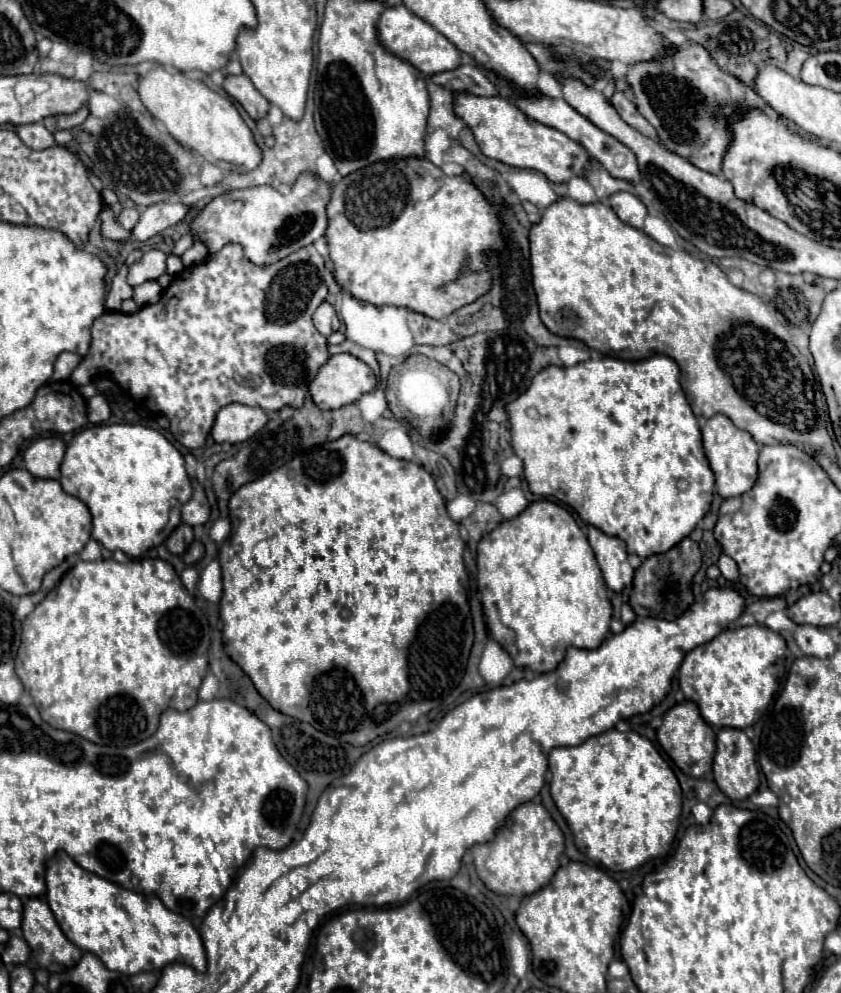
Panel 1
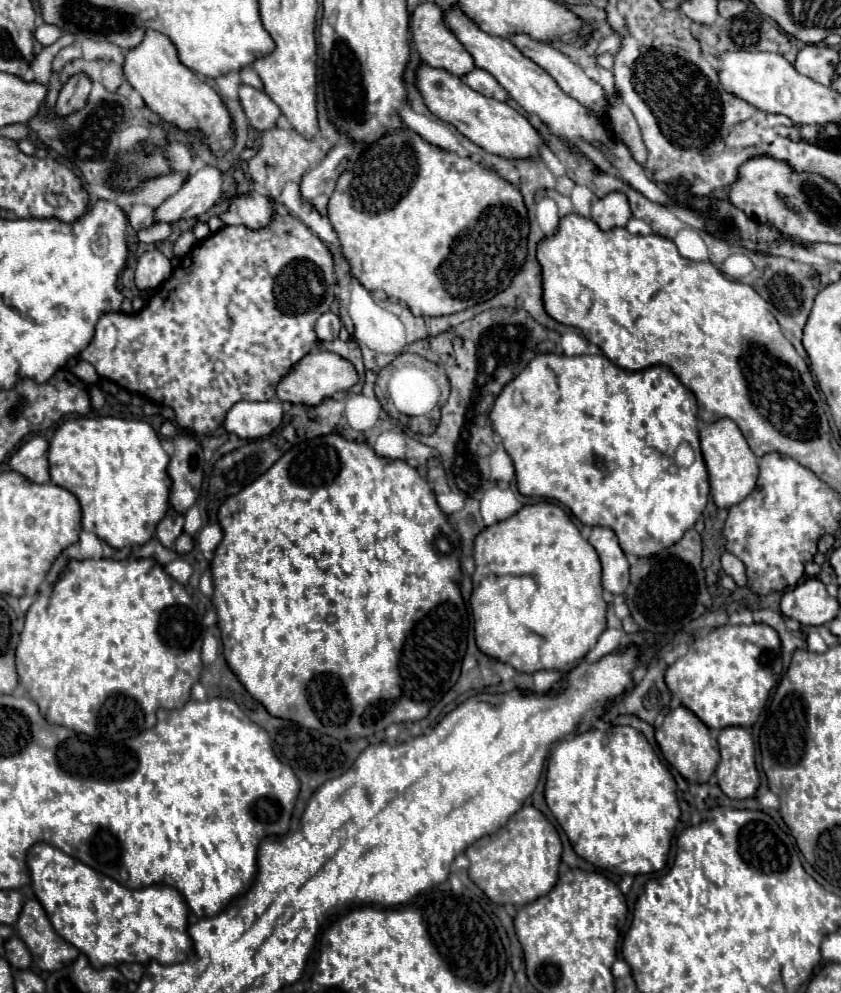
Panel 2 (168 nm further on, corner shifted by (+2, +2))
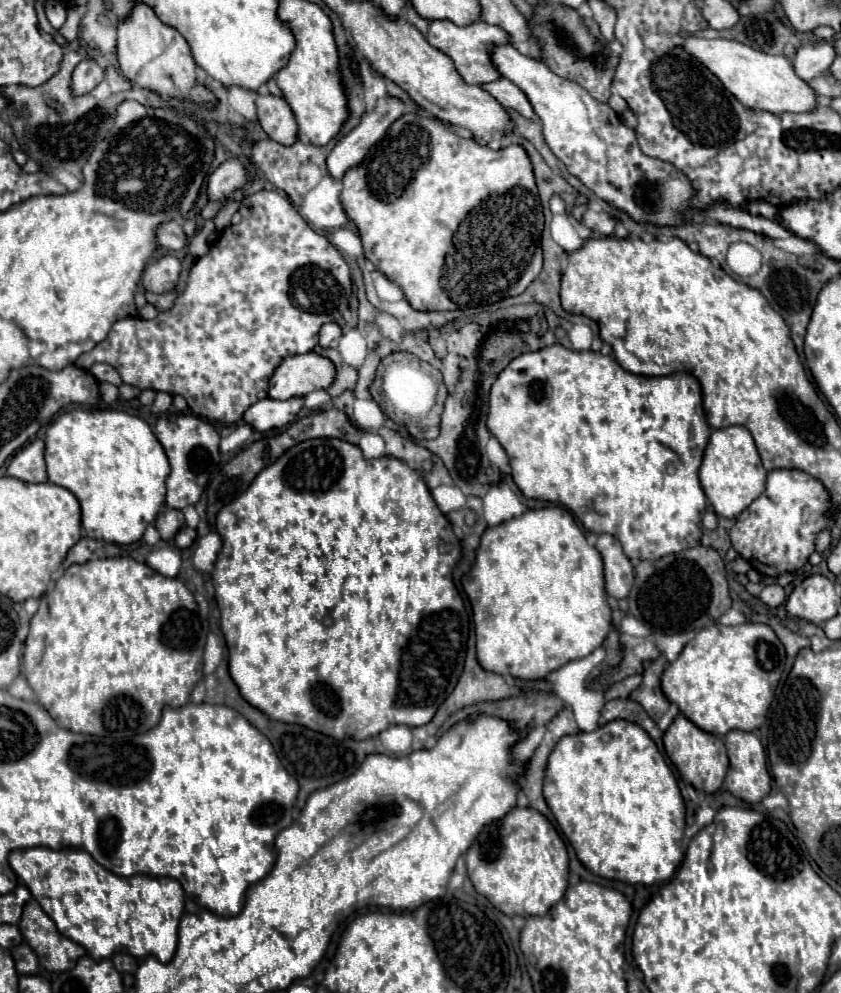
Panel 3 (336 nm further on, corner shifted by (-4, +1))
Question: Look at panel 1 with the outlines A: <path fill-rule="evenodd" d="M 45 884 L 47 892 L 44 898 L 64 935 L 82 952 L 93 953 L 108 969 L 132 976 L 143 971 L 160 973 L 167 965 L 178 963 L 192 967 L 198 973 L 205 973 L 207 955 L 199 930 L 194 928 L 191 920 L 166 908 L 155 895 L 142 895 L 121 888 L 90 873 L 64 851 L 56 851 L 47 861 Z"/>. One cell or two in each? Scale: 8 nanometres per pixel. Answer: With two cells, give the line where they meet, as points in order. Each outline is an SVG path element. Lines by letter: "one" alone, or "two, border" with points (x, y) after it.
A: one

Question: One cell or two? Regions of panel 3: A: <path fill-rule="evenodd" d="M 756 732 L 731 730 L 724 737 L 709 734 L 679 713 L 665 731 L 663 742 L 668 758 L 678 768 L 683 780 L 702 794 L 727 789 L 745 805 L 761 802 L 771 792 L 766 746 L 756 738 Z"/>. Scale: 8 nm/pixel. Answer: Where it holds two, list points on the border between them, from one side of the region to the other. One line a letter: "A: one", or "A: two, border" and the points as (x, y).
A: two, border (723, 737), (728, 758), (723, 787)

